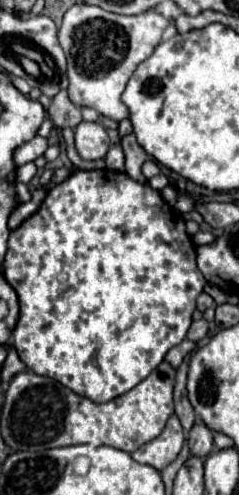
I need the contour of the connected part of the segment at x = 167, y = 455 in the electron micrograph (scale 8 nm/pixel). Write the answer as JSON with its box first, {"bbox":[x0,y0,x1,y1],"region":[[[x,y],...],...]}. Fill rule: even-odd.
{"bbox":[131,414,185,470],"region":[[[173,414],[167,420],[165,430],[155,440],[151,440],[151,442],[143,444],[141,448],[137,448],[131,456],[139,464],[149,464],[155,470],[161,470],[177,458],[177,454],[183,446],[183,440],[185,440],[185,432],[183,432],[177,416]]]}

